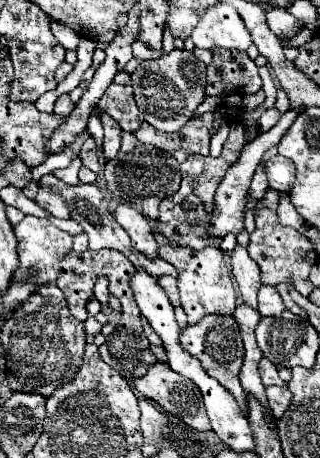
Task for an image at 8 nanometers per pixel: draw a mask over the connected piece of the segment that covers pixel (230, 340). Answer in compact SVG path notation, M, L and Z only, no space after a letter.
M208 314L198 324L182 328L182 332L180 332L180 346L184 348L184 352L188 352L188 354L192 354L192 356L196 356L200 360L202 368L212 378L216 378L236 398L238 406L246 414L246 410L248 410L246 392L244 392L244 388L240 388L240 380L238 380L238 372L240 372L242 356L244 356L244 346L242 346L242 338L240 338L238 326L236 326L236 318L234 316Z

